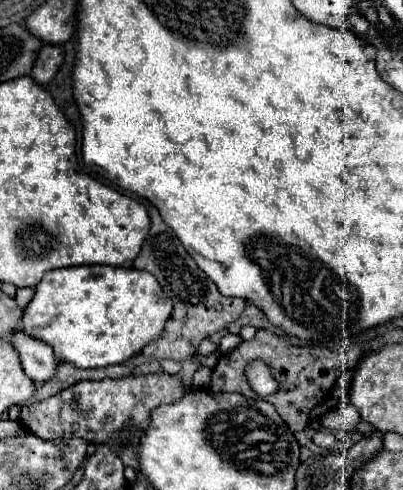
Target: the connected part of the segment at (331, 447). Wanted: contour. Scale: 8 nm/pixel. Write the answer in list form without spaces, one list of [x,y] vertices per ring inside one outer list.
[[[318,431],[313,436],[313,442],[323,448],[326,448],[329,452],[337,452],[337,446],[335,446],[335,437],[329,432]]]

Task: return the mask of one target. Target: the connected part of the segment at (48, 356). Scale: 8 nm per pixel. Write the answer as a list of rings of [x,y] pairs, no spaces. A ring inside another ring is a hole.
[[[19,330],[11,334],[11,346],[17,350],[23,370],[33,382],[37,384],[45,382],[47,378],[51,378],[51,374],[55,374],[57,362],[55,362],[51,346],[47,346],[45,342],[33,340]]]

